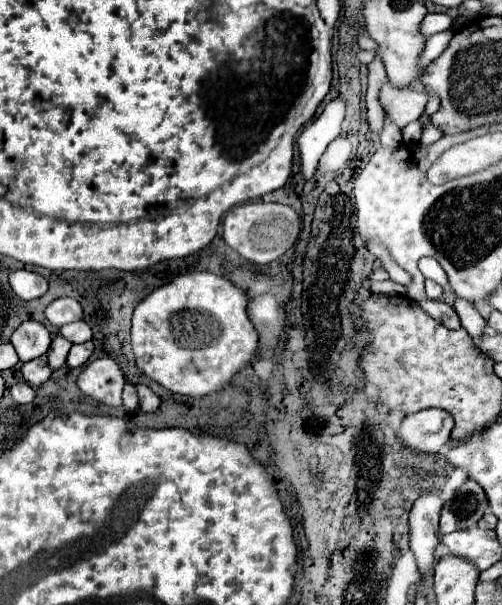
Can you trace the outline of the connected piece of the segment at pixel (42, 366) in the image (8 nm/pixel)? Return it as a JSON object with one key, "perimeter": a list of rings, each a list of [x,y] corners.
{"perimeter":[[[42,355],[42,357],[38,357],[38,359],[26,361],[26,363],[22,365],[20,373],[24,375],[24,381],[26,381],[26,383],[30,383],[32,387],[36,387],[36,385],[42,385],[44,381],[50,379],[52,369],[50,369],[50,365],[48,365],[48,357]]]}

